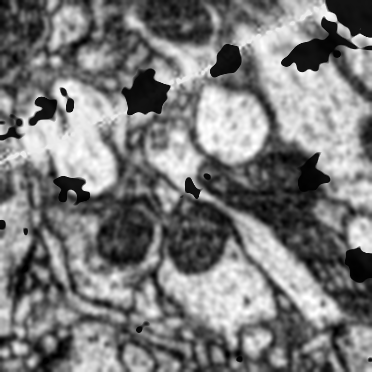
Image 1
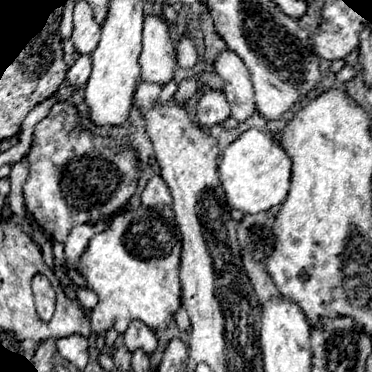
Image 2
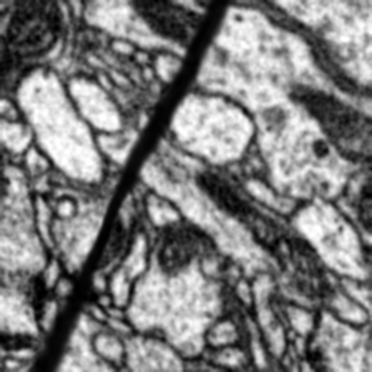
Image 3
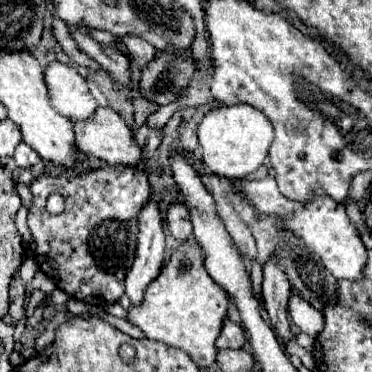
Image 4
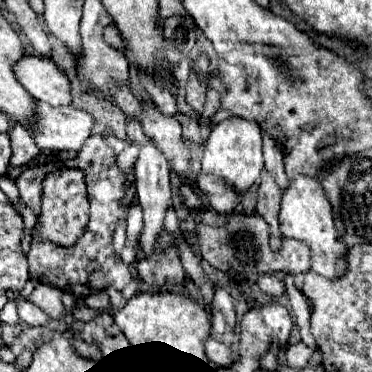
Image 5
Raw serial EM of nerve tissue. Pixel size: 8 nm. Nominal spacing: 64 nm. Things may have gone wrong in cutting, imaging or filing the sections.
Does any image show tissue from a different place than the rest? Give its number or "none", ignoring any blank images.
none

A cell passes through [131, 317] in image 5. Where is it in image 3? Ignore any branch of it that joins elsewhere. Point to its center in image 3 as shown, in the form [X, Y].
[173, 296]

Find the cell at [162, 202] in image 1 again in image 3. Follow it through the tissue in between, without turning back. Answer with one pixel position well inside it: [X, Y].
[161, 212]

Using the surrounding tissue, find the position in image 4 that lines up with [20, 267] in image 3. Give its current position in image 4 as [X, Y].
[0, 259]

